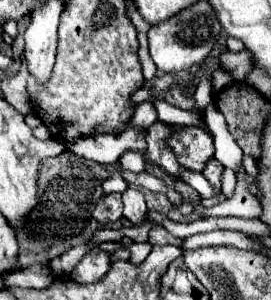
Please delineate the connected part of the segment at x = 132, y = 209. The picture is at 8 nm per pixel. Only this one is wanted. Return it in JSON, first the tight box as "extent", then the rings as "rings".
{"extent":[122,187,148,225],"rings":[[[128,187],[122,193],[122,199],[124,199],[124,217],[130,219],[136,225],[142,223],[142,219],[146,217],[146,211],[148,211],[142,191],[136,189],[136,187]]]}

